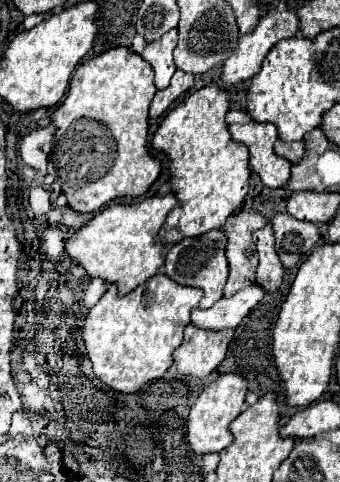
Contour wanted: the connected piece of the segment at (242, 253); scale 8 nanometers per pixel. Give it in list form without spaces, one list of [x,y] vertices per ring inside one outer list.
[[[240,211],[224,225],[224,235],[228,239],[226,259],[228,259],[228,283],[224,287],[224,297],[232,297],[240,289],[248,287],[256,279],[256,251],[252,247],[252,233],[266,225],[266,219],[256,211]]]

